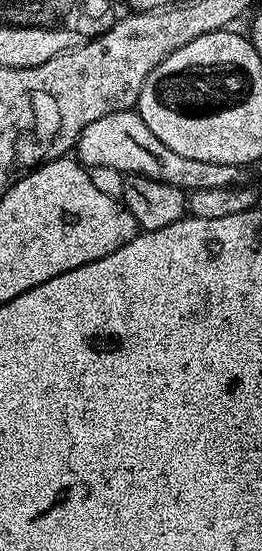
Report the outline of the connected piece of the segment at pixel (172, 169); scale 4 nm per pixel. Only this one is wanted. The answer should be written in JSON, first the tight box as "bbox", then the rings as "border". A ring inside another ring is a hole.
{"bbox":[74,109,245,192],"border":[[[135,109],[112,110],[110,116],[102,116],[102,120],[94,120],[94,124],[86,124],[86,128],[78,136],[74,154],[85,167],[106,166],[118,168],[125,176],[141,174],[150,180],[158,180],[162,184],[170,184],[185,192],[205,190],[206,188],[226,188],[245,181],[245,171],[234,164],[210,164],[210,160],[193,160],[191,156],[182,156],[174,152],[146,128],[146,120]]]}

